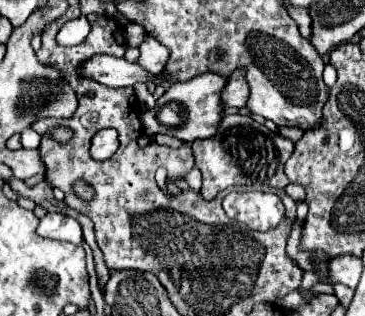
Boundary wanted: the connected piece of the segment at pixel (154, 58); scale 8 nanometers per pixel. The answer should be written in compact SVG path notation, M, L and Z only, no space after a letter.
M145 37L145 41L141 43L141 57L139 57L139 63L151 71L153 75L159 75L165 65L167 65L167 59L169 59L169 49L165 45L161 45L157 39L153 37Z

